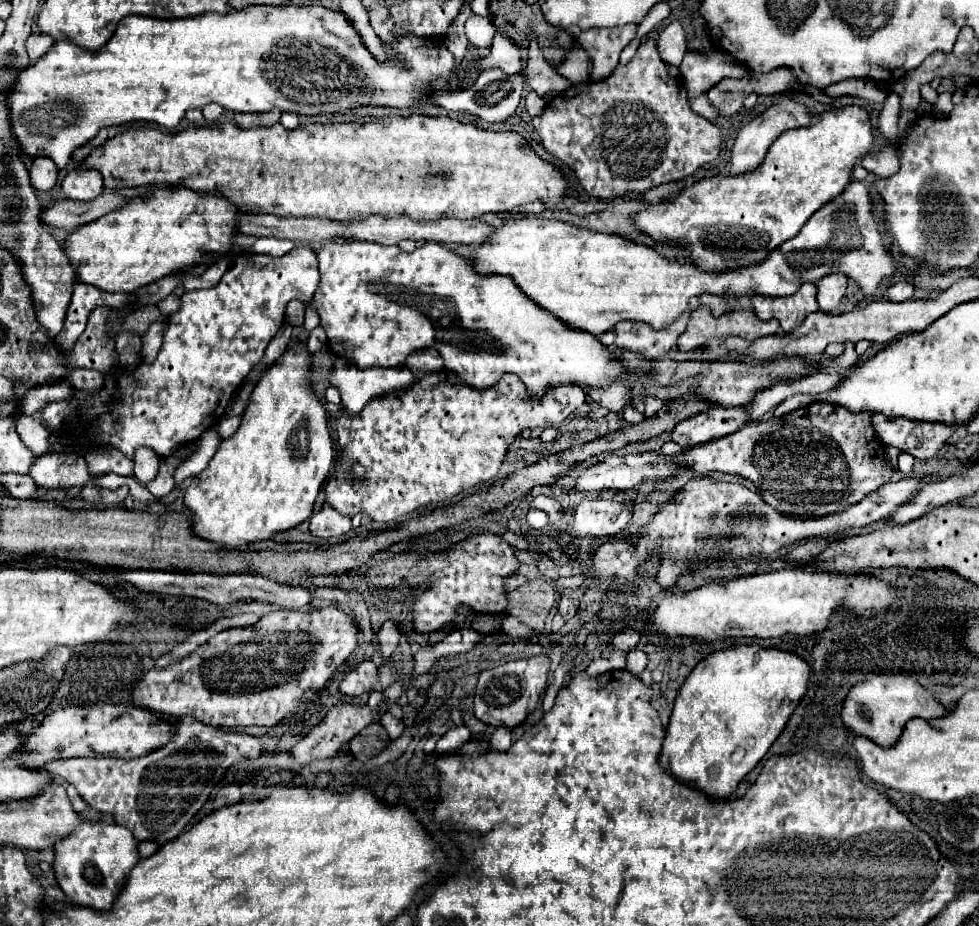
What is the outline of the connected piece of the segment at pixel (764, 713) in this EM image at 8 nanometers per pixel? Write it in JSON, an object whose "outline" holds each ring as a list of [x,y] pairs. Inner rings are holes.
{"outline":[[[755,646],[753,656],[721,656],[721,650],[703,658],[679,688],[659,756],[661,766],[675,778],[691,784],[705,794],[725,798],[735,792],[737,784],[767,754],[771,744],[783,732],[793,710],[805,696],[809,684],[809,664],[787,650]]]}

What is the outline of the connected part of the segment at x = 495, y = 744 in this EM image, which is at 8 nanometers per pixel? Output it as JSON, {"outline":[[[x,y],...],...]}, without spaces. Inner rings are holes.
{"outline":[[[497,728],[491,736],[491,748],[493,750],[507,751],[512,743],[512,734],[509,728]]]}

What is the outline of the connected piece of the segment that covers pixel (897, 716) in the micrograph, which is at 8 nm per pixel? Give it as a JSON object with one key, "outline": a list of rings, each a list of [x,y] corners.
{"outline":[[[877,674],[865,682],[855,684],[847,698],[843,700],[841,720],[847,730],[857,736],[867,736],[879,746],[891,746],[901,730],[905,728],[909,718],[925,718],[933,720],[945,714],[945,706],[935,700],[935,696],[925,690],[915,678],[905,674]]]}

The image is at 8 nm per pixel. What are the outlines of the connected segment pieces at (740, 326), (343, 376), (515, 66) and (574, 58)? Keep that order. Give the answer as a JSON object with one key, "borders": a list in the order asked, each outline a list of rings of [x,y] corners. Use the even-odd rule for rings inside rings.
{"borders":[[[[699,306],[691,312],[687,330],[679,336],[679,348],[693,350],[707,344],[707,340],[727,340],[731,336],[739,336],[747,342],[755,342],[763,336],[773,336],[779,332],[779,322],[759,320],[751,310],[735,310],[713,318],[709,308]]],[[[337,360],[335,372],[329,378],[331,386],[339,388],[341,392],[341,406],[345,414],[359,414],[371,398],[403,390],[411,386],[415,380],[415,374],[405,366],[369,368],[359,372],[357,366],[353,366],[347,360]]],[[[497,32],[493,38],[491,52],[487,56],[477,58],[479,72],[485,72],[489,68],[501,68],[505,74],[519,74],[521,72],[521,50],[515,46],[511,38]]],[[[575,46],[567,58],[563,60],[563,64],[557,68],[557,72],[561,76],[565,76],[567,80],[571,80],[573,84],[581,84],[587,80],[589,76],[589,60],[587,60],[587,54],[583,52],[581,46]]]]}

